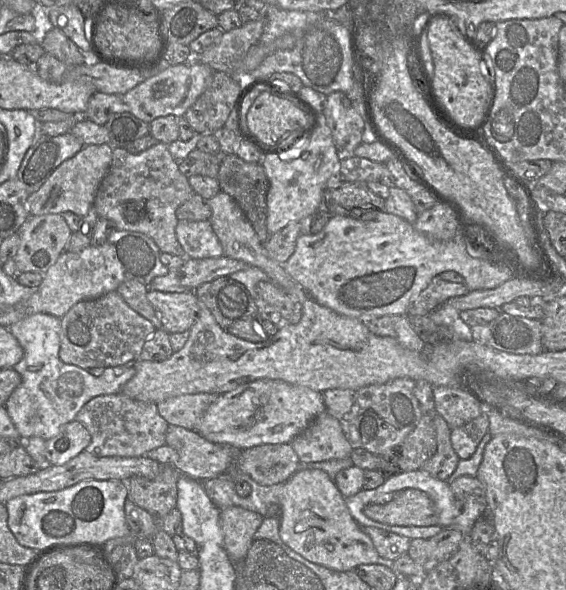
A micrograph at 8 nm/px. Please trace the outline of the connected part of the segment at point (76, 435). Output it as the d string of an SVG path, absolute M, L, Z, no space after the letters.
M77 419L61 426L59 432L46 441L47 464L63 465L86 450L91 442L87 428Z

